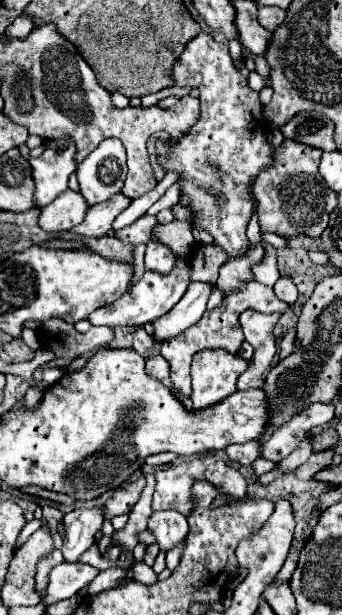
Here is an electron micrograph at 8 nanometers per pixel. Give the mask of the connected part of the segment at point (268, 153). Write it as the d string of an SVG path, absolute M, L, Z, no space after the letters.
M199 32L189 44L185 44L185 50L181 56L173 62L171 70L173 84L179 88L197 88L199 90L199 102L201 102L201 114L197 124L189 128L181 140L157 140L157 158L159 166L169 172L177 170L179 172L179 182L181 182L181 206L191 210L191 226L201 228L213 236L213 240L229 254L229 256L241 256L249 240L245 236L247 224L251 220L251 214L255 212L255 196L251 194L251 182L257 178L257 172L261 168L269 168L273 164L273 152L275 146L267 140L269 134L269 122L265 120L261 112L261 102L259 94L253 92L247 84L247 78L237 72L233 66L229 46L219 44L213 40L211 34Z

